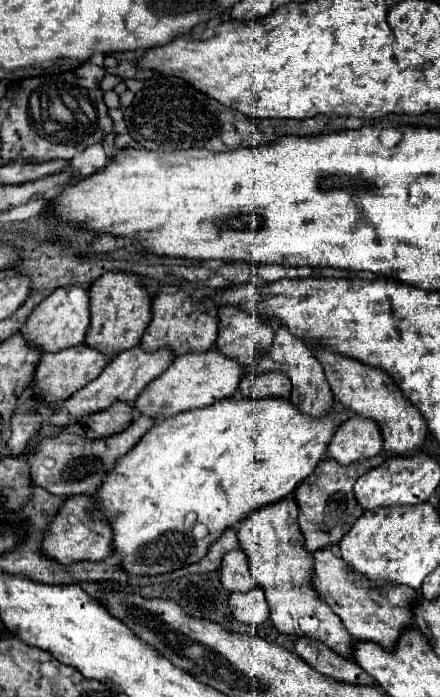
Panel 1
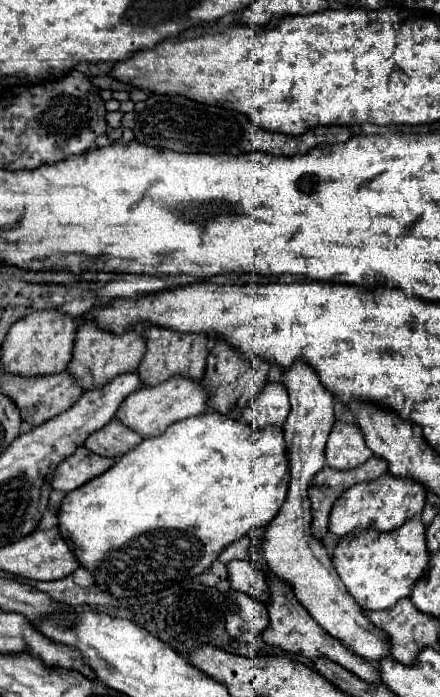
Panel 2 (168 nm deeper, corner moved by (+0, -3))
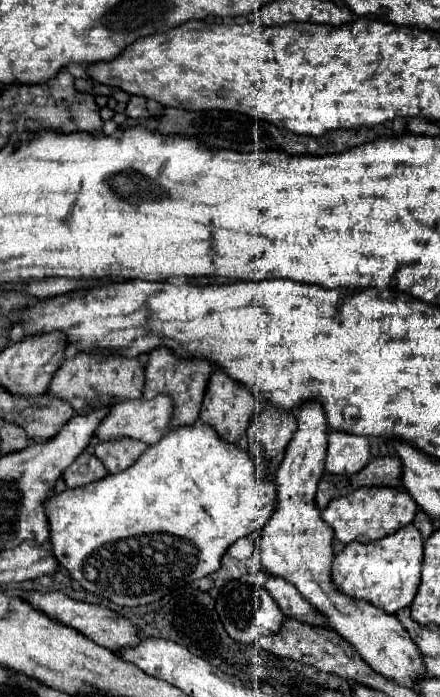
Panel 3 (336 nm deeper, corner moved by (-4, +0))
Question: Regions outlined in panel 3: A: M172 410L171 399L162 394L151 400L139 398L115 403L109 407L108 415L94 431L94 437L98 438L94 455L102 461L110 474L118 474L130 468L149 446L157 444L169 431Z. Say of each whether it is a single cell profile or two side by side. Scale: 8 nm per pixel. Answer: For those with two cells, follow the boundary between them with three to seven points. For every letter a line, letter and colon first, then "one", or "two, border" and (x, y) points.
A: two, border (98, 441), (129, 437), (143, 441), (148, 447)

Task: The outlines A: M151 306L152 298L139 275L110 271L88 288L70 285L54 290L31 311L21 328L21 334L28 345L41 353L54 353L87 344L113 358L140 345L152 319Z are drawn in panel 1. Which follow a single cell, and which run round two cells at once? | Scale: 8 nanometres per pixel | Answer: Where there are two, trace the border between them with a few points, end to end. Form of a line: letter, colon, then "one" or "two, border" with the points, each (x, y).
A: two, border (88, 288), (89, 323), (83, 343)

